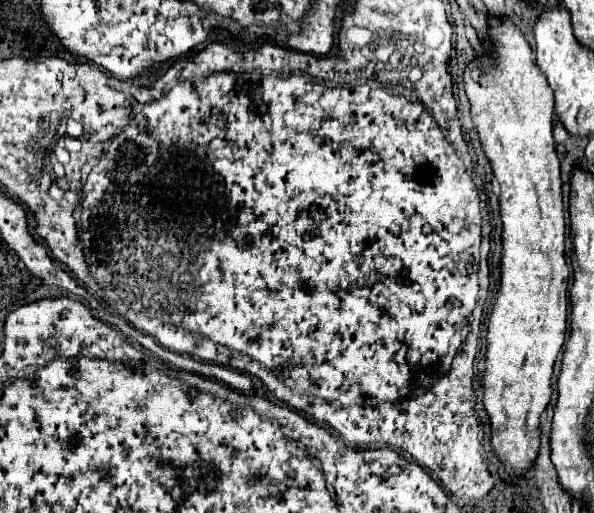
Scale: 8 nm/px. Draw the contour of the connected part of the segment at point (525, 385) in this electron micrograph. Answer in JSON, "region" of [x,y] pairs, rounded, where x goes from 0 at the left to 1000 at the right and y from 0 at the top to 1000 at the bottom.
{"region":[[[822,37],[825,72],[838,88],[838,127],[815,107],[788,127],[781,146],[785,185],[795,205],[795,236],[805,251],[818,306],[828,318],[832,345],[842,357],[842,415],[848,435],[845,454],[845,540],[832,606],[822,630],[822,676],[818,712],[811,731],[811,793],[822,805],[828,832],[825,871],[832,887],[848,903],[859,930],[886,926],[909,871],[909,809],[929,774],[926,735],[936,692],[949,673],[953,645],[953,559],[956,517],[949,509],[949,404],[946,404],[946,353],[943,318],[933,294],[929,271],[929,224],[933,181],[912,150],[912,138],[899,127],[899,103],[875,57],[865,57],[852,37]]]}

